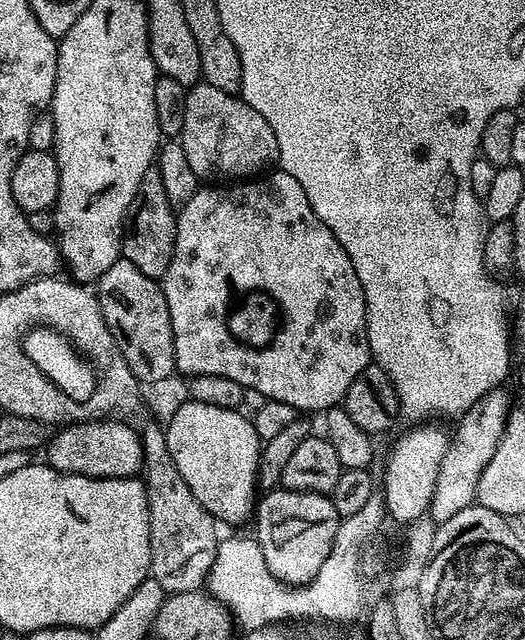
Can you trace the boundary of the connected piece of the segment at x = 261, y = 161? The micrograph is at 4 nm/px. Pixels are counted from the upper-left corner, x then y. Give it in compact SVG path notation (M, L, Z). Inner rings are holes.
M202 82L187 88L185 126L181 143L189 157L189 166L193 174L197 174L203 182L239 182L244 178L255 178L264 170L270 169L279 159L277 134L273 126L269 126L269 122L265 122L265 118L261 118L261 114L257 114L253 106L243 101L242 95L217 90L217 86L209 86Z

